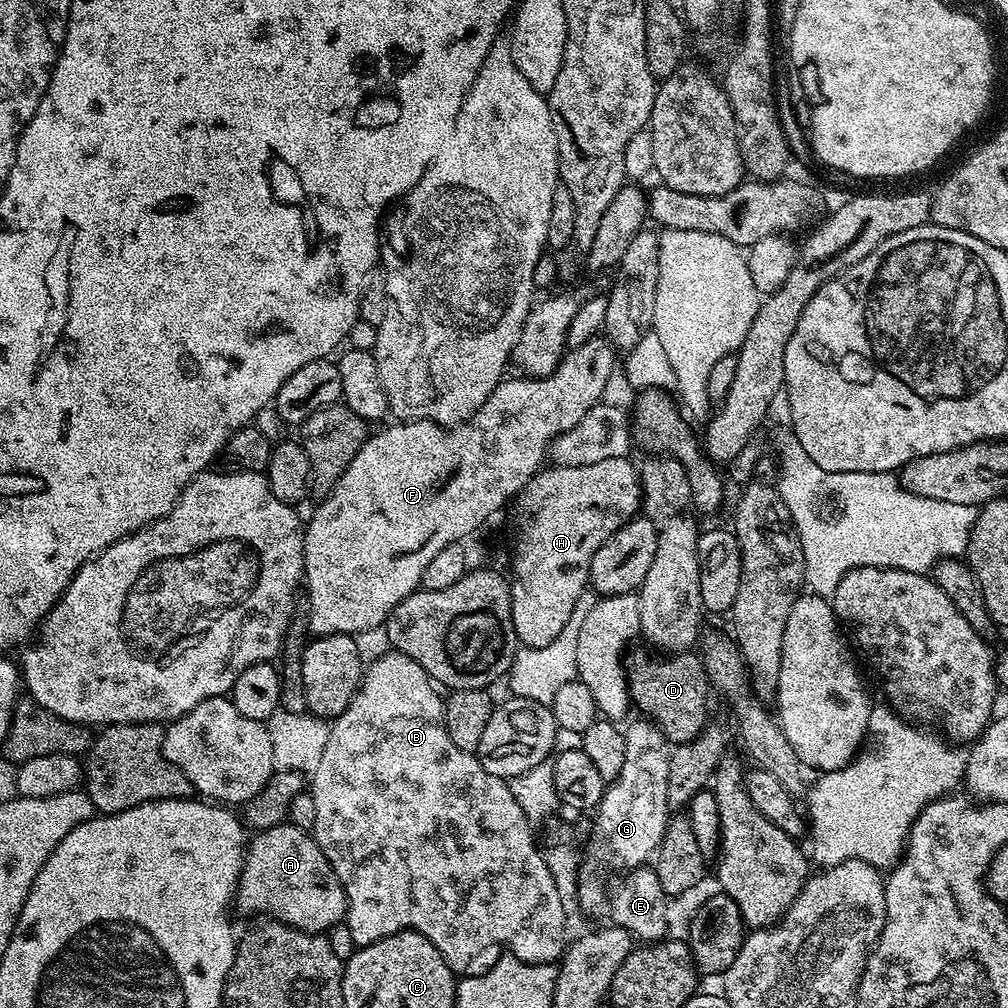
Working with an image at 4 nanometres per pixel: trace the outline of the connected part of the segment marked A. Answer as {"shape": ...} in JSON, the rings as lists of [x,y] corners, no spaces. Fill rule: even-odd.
{"shape":[[[287,822],[274,826],[273,828],[267,828],[264,832],[256,832],[251,837],[250,843],[247,845],[244,854],[244,865],[240,871],[240,880],[236,884],[236,894],[234,897],[235,911],[240,911],[244,916],[260,916],[256,918],[271,918],[274,920],[281,920],[284,924],[289,924],[292,928],[297,928],[303,932],[315,932],[317,934],[327,933],[328,929],[332,928],[336,924],[341,923],[348,915],[348,899],[344,893],[344,887],[342,882],[338,878],[338,874],[334,874],[334,870],[330,866],[330,862],[326,858],[326,854],[322,854],[322,850],[316,844],[316,837],[309,834],[303,828],[295,828],[294,825]]]}

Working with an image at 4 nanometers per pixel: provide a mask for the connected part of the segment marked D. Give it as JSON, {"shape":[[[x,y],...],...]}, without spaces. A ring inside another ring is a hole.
{"shape":[[[647,647],[635,648],[626,656],[628,698],[643,719],[651,720],[656,712],[710,712],[708,675],[695,651],[657,654]]]}

